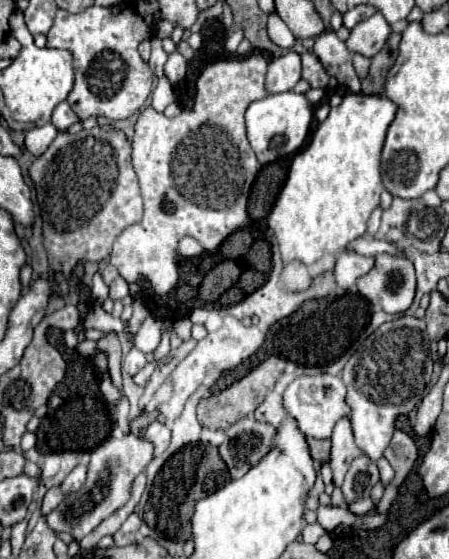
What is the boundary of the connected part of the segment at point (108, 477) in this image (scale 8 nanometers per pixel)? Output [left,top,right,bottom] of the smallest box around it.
[46,434,152,540]

